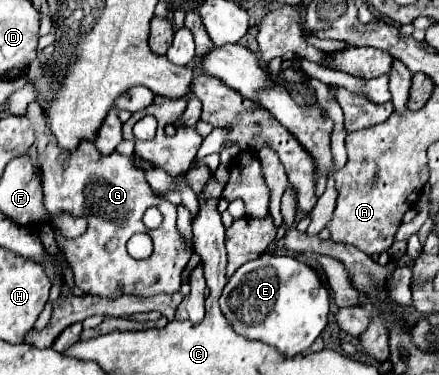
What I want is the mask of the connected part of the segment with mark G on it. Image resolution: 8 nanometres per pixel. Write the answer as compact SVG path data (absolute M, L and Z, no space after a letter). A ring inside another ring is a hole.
M49 135L47 155L41 167L43 175L43 201L49 215L55 219L61 213L73 217L85 217L89 227L79 237L65 237L53 227L55 243L73 269L75 285L87 295L99 297L121 297L141 295L151 297L157 293L175 293L181 287L181 271L192 253L182 247L185 242L177 233L177 210L163 197L153 191L145 179L145 169L135 165L137 155L101 155L93 143L83 141L75 153L59 151L53 137ZM155 205L163 216L159 229L149 231L141 217L147 207ZM135 233L147 233L153 239L153 253L147 259L133 259L127 253L127 241ZM113 241L117 245L113 247Z

